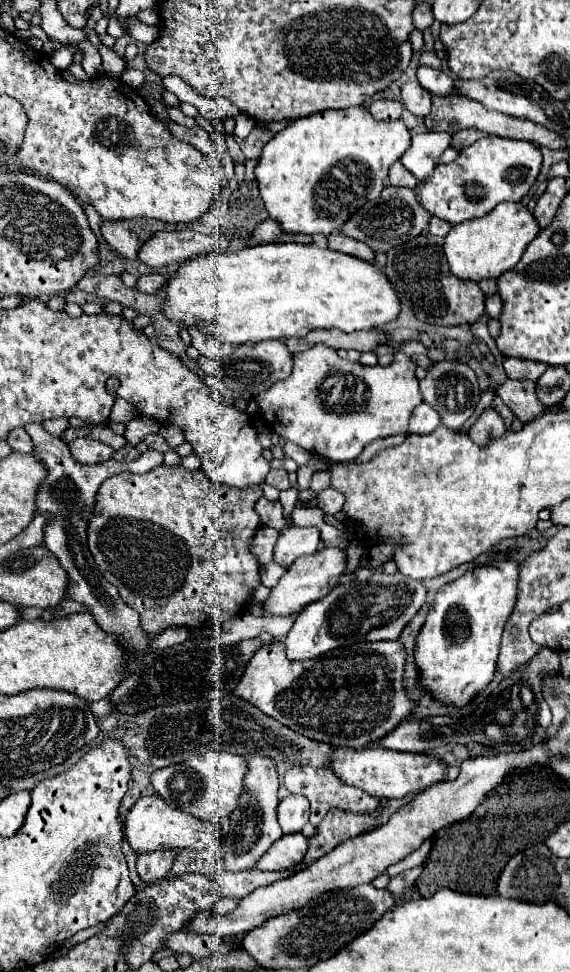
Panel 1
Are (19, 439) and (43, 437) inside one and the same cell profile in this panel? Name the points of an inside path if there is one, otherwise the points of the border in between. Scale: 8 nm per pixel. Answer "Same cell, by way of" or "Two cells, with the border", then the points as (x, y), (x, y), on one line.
Two cells, with the border (24, 427), (24, 429), (29, 433), (29, 436), (31, 436), (32, 441), (34, 442), (34, 455)

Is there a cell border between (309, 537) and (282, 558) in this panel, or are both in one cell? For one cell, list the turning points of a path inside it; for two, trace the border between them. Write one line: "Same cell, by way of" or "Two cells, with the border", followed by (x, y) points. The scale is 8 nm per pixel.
Same cell, by way of (279, 553)

